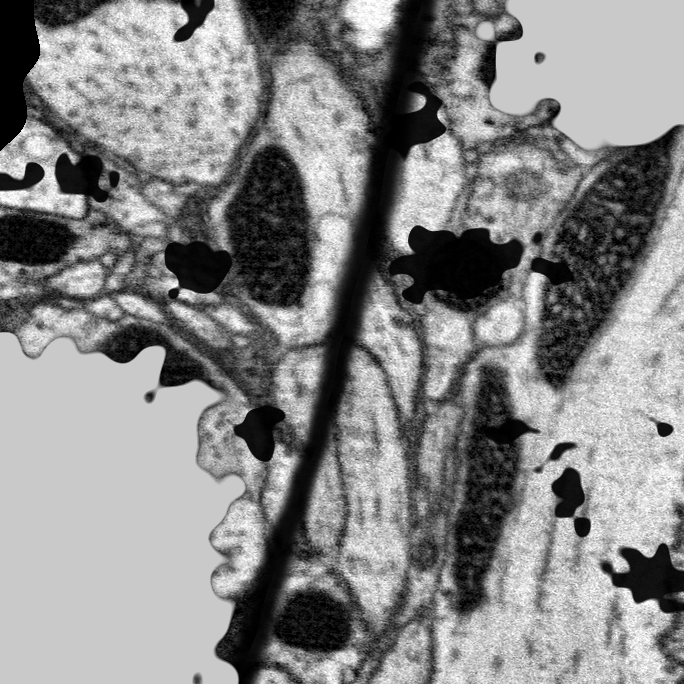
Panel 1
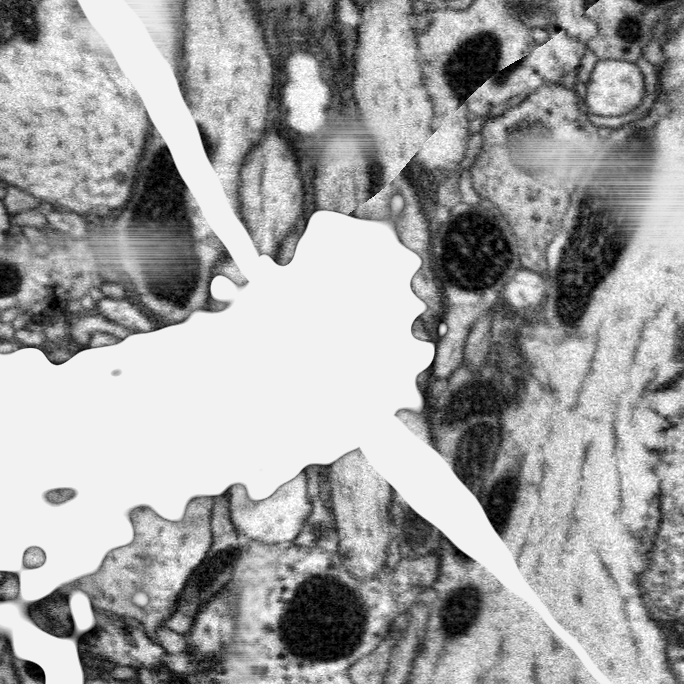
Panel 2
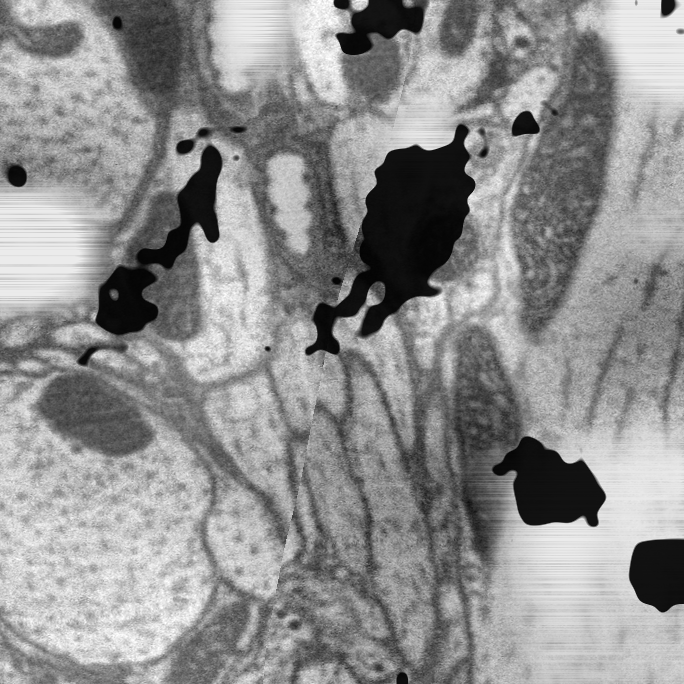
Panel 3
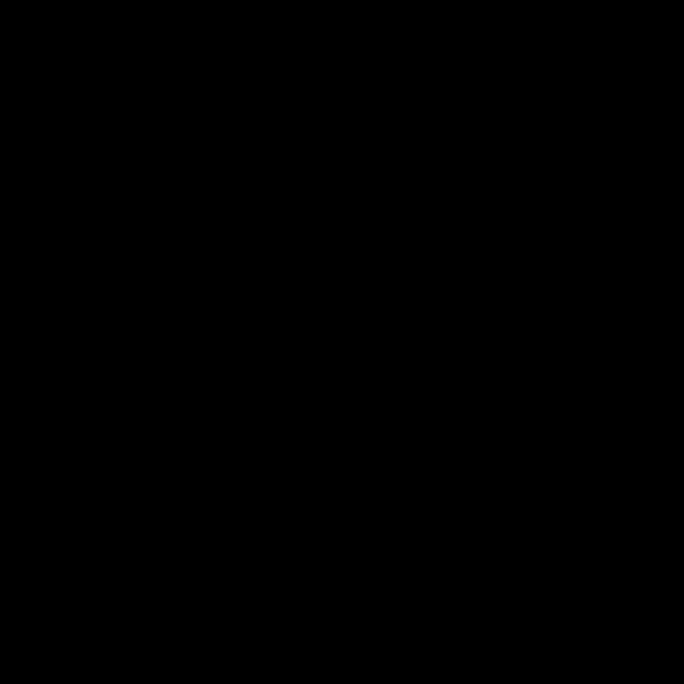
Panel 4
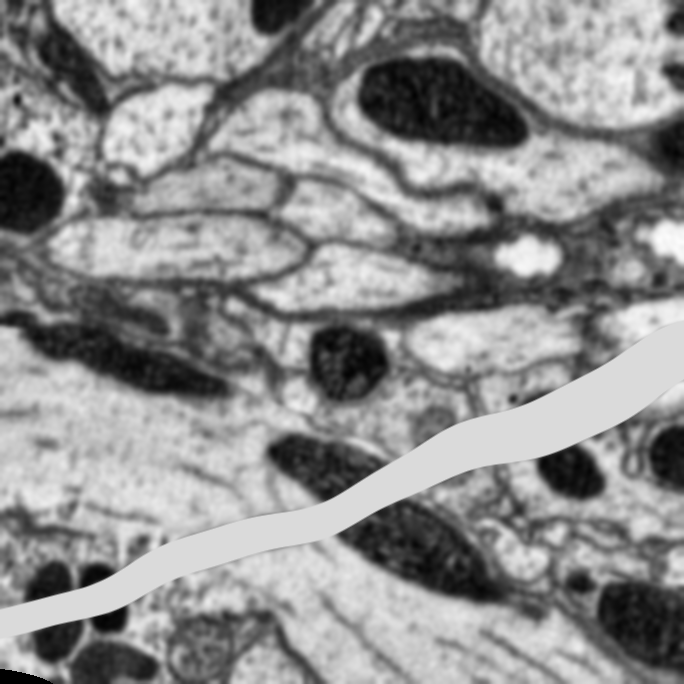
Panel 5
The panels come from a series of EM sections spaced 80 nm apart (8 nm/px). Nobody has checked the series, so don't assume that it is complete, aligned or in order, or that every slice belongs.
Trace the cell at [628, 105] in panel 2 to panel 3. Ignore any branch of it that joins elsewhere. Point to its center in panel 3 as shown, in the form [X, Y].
[529, 94]

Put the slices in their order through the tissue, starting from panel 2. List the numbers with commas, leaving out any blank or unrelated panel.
2, 5, 1, 3

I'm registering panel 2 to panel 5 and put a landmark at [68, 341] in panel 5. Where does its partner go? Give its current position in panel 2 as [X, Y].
[461, 582]

